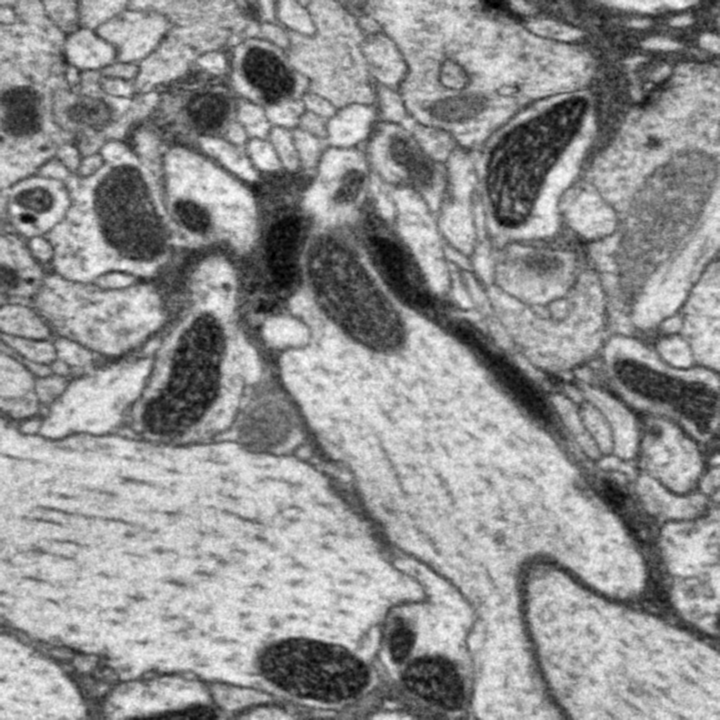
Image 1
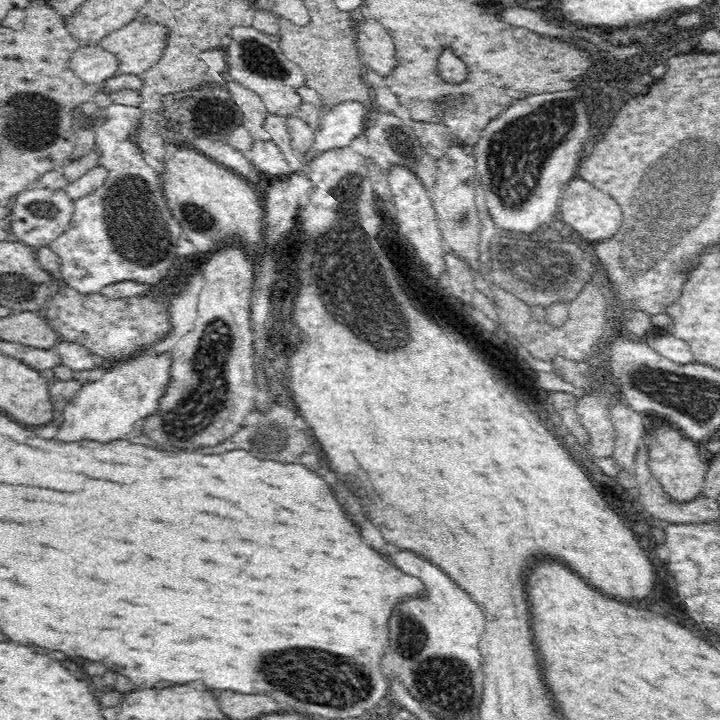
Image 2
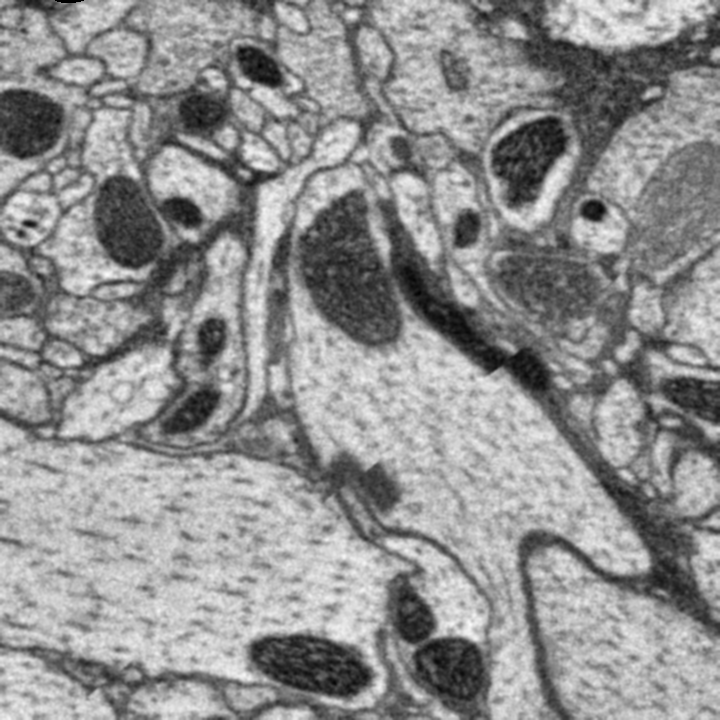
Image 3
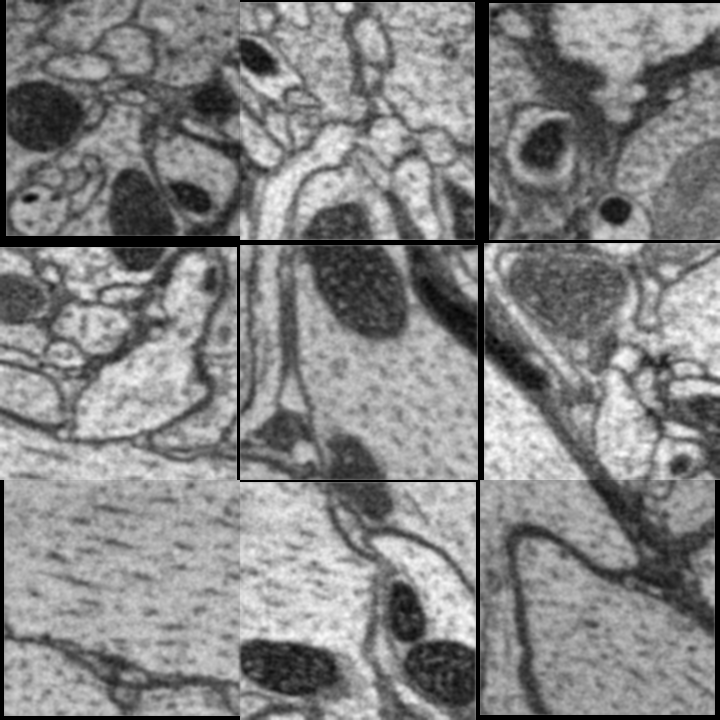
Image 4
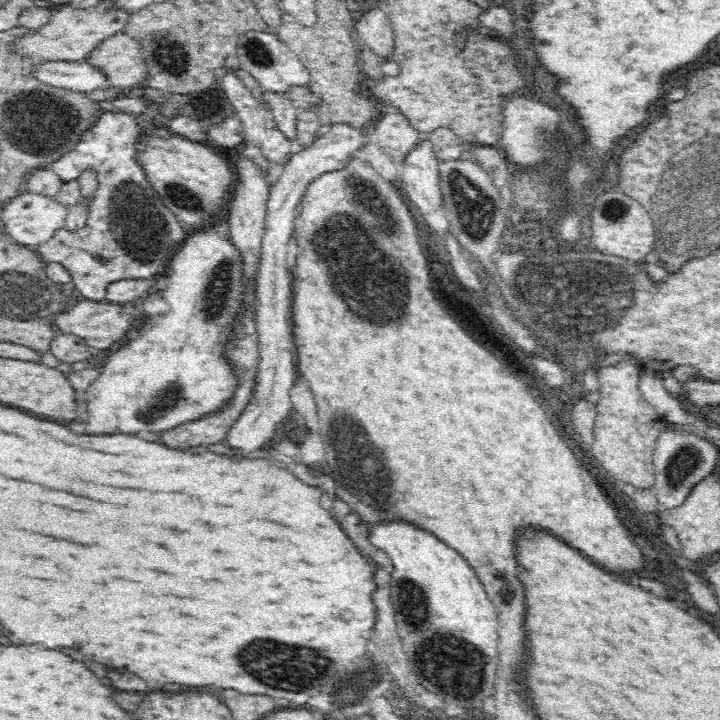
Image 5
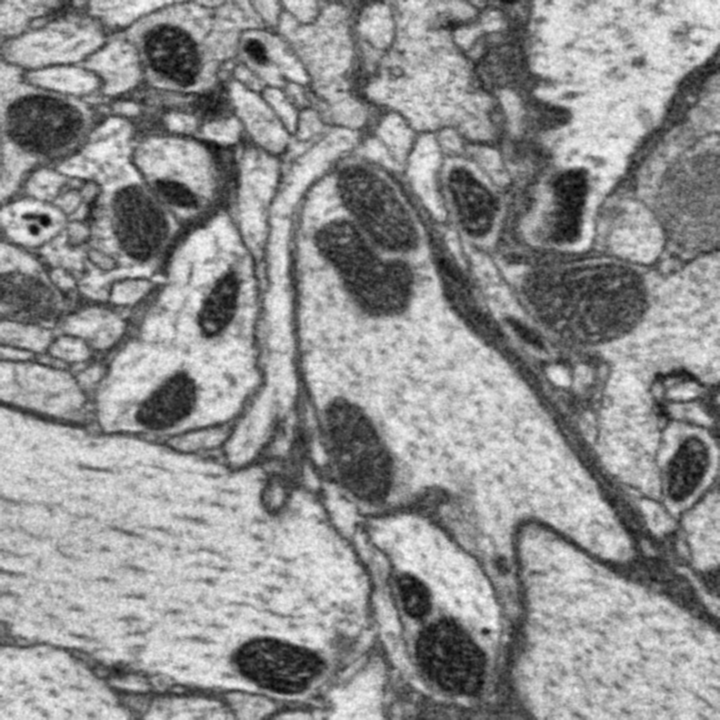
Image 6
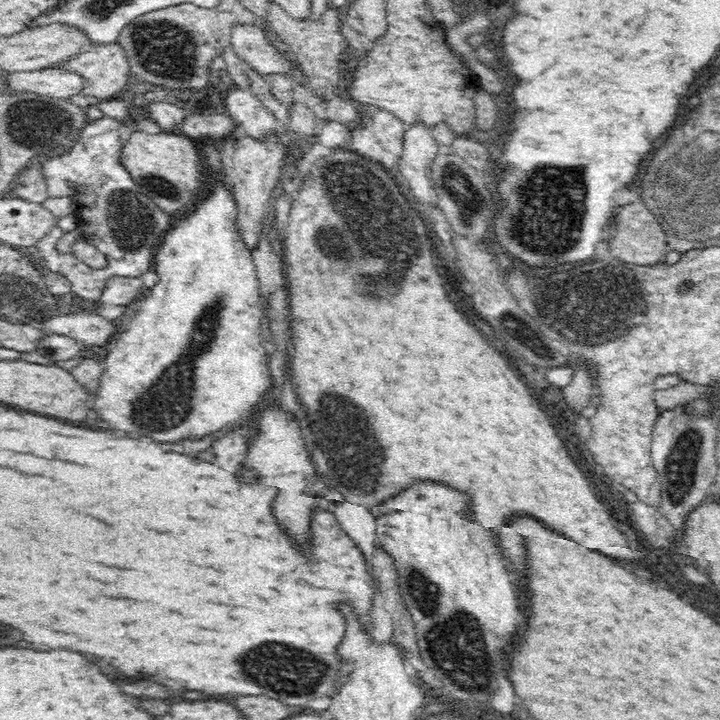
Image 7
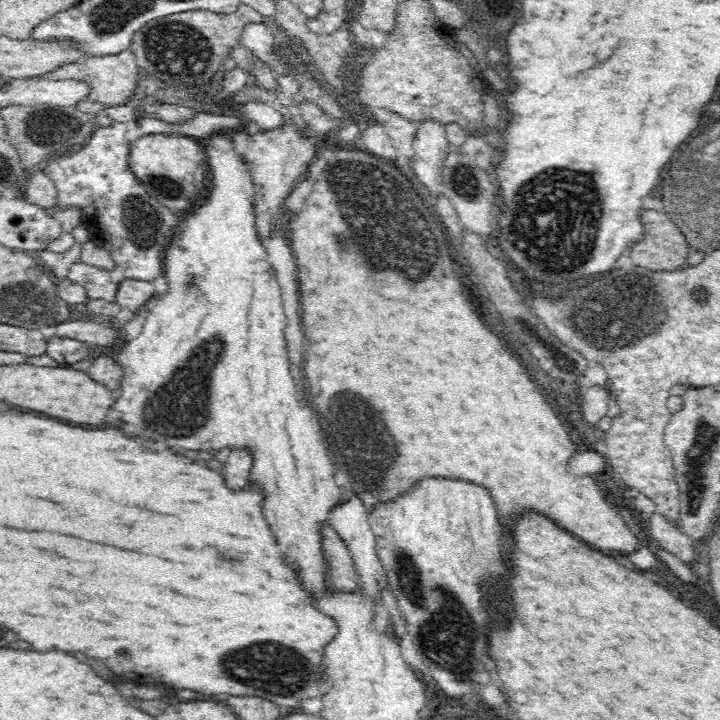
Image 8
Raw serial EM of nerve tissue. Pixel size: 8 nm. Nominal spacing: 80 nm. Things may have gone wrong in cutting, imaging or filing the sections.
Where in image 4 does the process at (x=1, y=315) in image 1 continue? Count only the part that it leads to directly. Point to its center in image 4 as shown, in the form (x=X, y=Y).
(x=32, y=336)

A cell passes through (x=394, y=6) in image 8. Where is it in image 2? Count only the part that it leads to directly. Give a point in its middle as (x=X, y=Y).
(x=378, y=52)

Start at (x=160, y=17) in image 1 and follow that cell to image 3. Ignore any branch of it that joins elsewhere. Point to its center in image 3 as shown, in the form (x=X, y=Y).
(x=125, y=50)

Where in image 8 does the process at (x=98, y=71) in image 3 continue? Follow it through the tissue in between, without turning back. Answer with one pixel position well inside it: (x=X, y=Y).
(x=28, y=91)

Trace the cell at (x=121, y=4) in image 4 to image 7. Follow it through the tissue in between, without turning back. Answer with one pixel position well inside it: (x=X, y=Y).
(x=41, y=47)

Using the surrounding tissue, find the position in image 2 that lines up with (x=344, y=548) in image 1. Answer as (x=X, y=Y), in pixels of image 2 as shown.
(x=349, y=554)

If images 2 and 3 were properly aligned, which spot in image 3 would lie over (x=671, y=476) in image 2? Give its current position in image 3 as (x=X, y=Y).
(x=682, y=477)

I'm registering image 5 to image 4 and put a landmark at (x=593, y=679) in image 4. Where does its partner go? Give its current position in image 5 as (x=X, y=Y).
(x=598, y=684)

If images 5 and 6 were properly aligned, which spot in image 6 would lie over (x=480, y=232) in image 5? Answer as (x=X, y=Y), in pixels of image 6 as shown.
(x=480, y=232)

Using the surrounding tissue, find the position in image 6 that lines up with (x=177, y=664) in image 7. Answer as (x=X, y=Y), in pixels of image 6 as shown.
(x=167, y=662)

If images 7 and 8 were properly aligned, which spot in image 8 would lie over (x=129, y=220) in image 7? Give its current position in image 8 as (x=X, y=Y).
(x=139, y=222)

